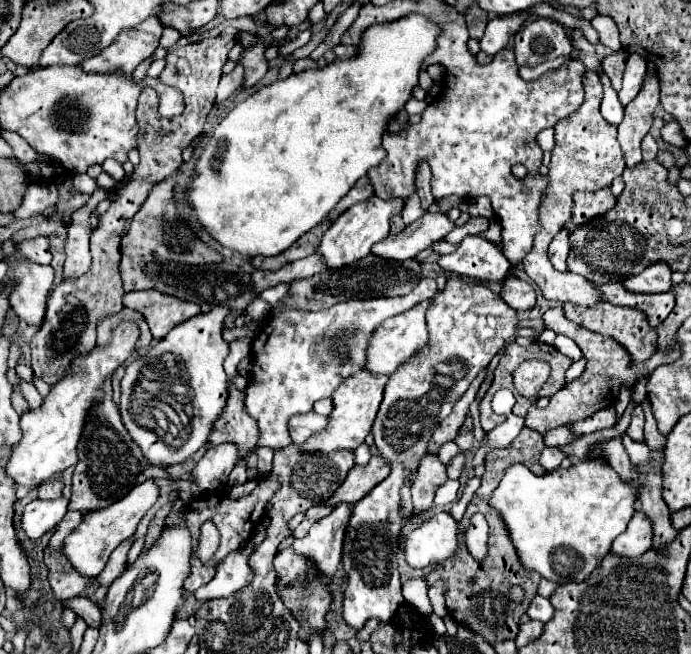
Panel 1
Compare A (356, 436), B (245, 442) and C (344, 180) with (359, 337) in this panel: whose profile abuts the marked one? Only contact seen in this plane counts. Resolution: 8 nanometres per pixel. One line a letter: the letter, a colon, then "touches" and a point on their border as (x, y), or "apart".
A: touches (344, 379)
B: touches (252, 418)
C: apart

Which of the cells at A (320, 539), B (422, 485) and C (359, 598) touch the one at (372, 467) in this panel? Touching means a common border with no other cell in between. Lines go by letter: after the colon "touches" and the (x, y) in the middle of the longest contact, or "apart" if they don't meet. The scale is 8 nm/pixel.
A: touches (344, 502)
B: apart
C: touches (375, 484)

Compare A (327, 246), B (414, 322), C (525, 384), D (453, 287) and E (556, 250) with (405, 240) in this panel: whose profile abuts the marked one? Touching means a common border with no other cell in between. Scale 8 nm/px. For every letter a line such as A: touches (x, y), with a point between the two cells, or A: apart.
A: touches (378, 242)
B: apart
C: apart
D: apart
E: apart

